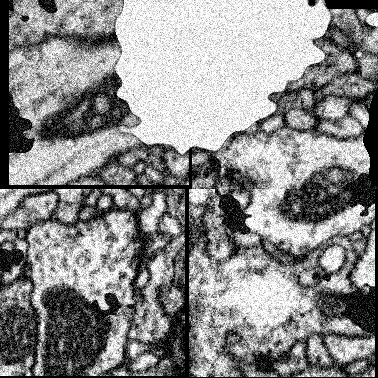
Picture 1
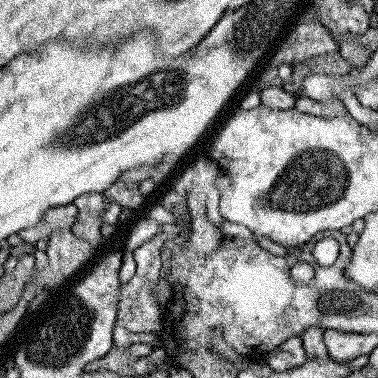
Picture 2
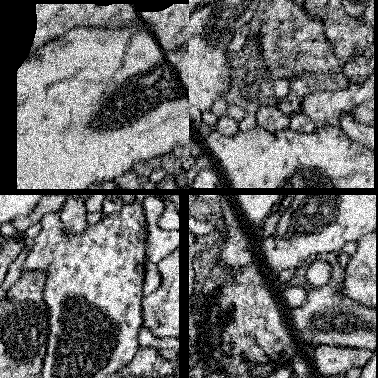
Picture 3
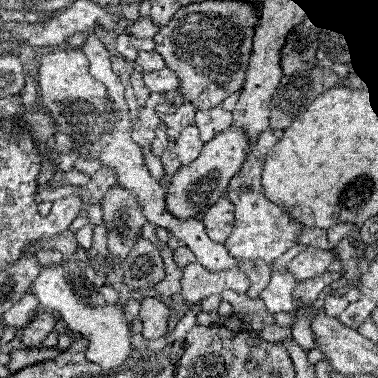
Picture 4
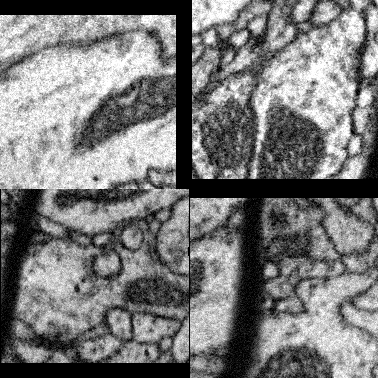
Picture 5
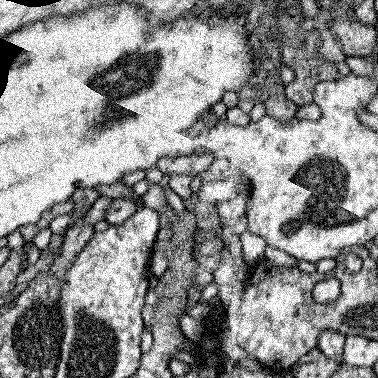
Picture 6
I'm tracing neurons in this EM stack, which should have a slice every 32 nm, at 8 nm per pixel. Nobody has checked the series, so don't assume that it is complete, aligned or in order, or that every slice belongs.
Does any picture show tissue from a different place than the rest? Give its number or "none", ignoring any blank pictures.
4

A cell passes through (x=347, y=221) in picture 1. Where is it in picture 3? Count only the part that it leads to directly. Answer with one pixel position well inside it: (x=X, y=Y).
(x=281, y=201)

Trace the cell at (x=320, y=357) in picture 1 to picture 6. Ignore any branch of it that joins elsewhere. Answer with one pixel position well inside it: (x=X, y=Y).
(x=331, y=344)

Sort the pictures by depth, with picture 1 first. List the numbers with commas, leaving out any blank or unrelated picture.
1, 2, 3, 5, 6

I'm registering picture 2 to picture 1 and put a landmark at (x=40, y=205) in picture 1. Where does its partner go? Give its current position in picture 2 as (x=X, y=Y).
(x=60, y=218)

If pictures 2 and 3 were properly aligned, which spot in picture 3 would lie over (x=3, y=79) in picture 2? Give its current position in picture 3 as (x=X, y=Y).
(x=28, y=68)

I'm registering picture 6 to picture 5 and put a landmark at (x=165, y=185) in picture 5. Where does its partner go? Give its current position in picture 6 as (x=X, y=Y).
(x=171, y=171)

